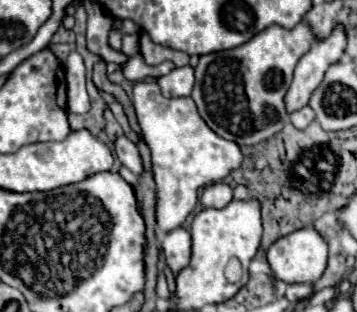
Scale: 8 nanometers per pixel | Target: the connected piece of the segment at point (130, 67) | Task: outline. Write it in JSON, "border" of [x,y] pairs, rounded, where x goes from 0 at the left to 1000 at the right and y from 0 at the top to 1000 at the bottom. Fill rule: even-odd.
{"border":[[[370,176],[370,183],[359,183],[353,189],[353,202],[342,208],[342,234],[347,234],[347,247],[359,253],[359,260],[398,260],[398,253],[409,253],[409,247],[431,247],[431,253],[443,253],[443,247],[454,247],[454,240],[465,240],[465,234],[476,234],[487,221],[487,208],[482,208],[482,196],[471,202],[448,202],[448,208],[437,208],[437,215],[415,215],[403,196],[398,196],[398,183],[392,176]]]}

